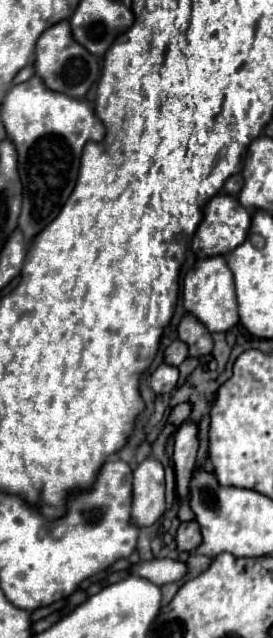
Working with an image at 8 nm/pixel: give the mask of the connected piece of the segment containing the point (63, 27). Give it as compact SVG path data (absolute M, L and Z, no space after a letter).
M60 21L42 33L36 43L36 75L42 77L48 89L66 93L70 97L84 97L90 85L98 79L98 61L88 53L70 33L70 23Z

